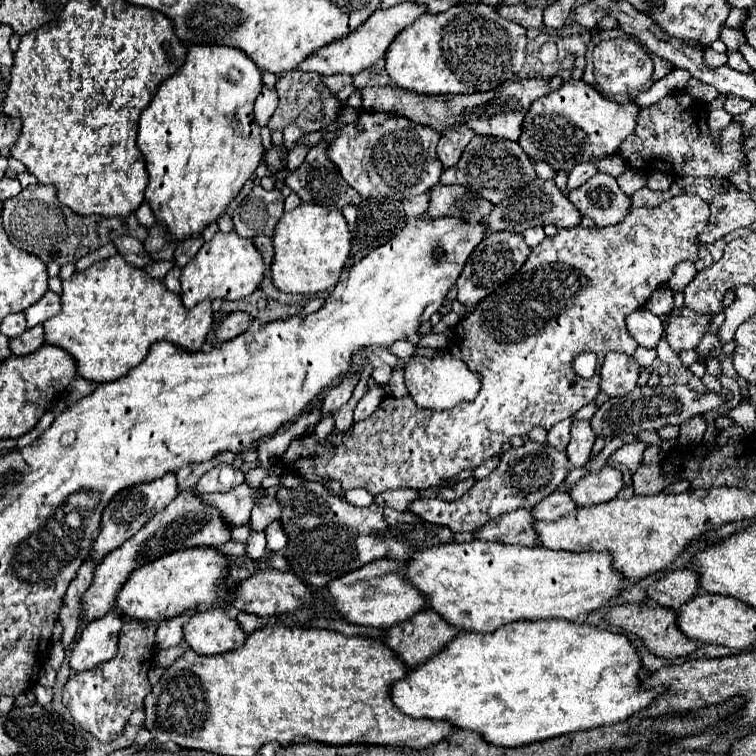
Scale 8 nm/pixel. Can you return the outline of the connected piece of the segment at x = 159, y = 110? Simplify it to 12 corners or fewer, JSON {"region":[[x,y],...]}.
{"region":[[190,45],[140,115],[168,241],[224,215],[264,153],[260,71]]}

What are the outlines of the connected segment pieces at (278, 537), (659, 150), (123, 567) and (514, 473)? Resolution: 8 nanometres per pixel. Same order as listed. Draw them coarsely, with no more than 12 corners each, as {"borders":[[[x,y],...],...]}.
{"borders":[[[280,521],[270,523],[266,533],[268,551],[284,549],[286,537]],[[680,91],[640,111],[618,155],[646,175],[730,177],[744,167],[728,125]],[[178,493],[104,557],[82,619],[112,611],[132,569],[180,549],[230,539],[228,525]],[[526,441],[464,497],[410,505],[428,523],[474,531],[530,509],[570,473],[564,451]]]}

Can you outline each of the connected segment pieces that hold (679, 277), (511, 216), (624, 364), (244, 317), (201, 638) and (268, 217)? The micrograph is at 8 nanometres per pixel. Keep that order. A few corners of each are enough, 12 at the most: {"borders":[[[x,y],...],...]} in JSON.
{"borders":[[[692,261],[672,269],[668,281],[672,291],[682,291],[696,277]],[[534,179],[494,205],[488,229],[578,227],[580,211],[554,185]],[[608,353],[600,391],[620,397],[636,387],[640,365],[624,353]],[[230,313],[216,341],[230,341],[252,325],[248,313]],[[224,609],[200,611],[184,627],[198,655],[244,643],[244,631]],[[260,185],[234,209],[240,237],[272,237],[284,213],[278,189]]]}

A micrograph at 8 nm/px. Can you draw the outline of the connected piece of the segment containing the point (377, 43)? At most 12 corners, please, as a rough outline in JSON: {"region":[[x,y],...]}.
{"region":[[424,5],[378,9],[356,29],[316,49],[302,73],[358,75],[382,59]]}

